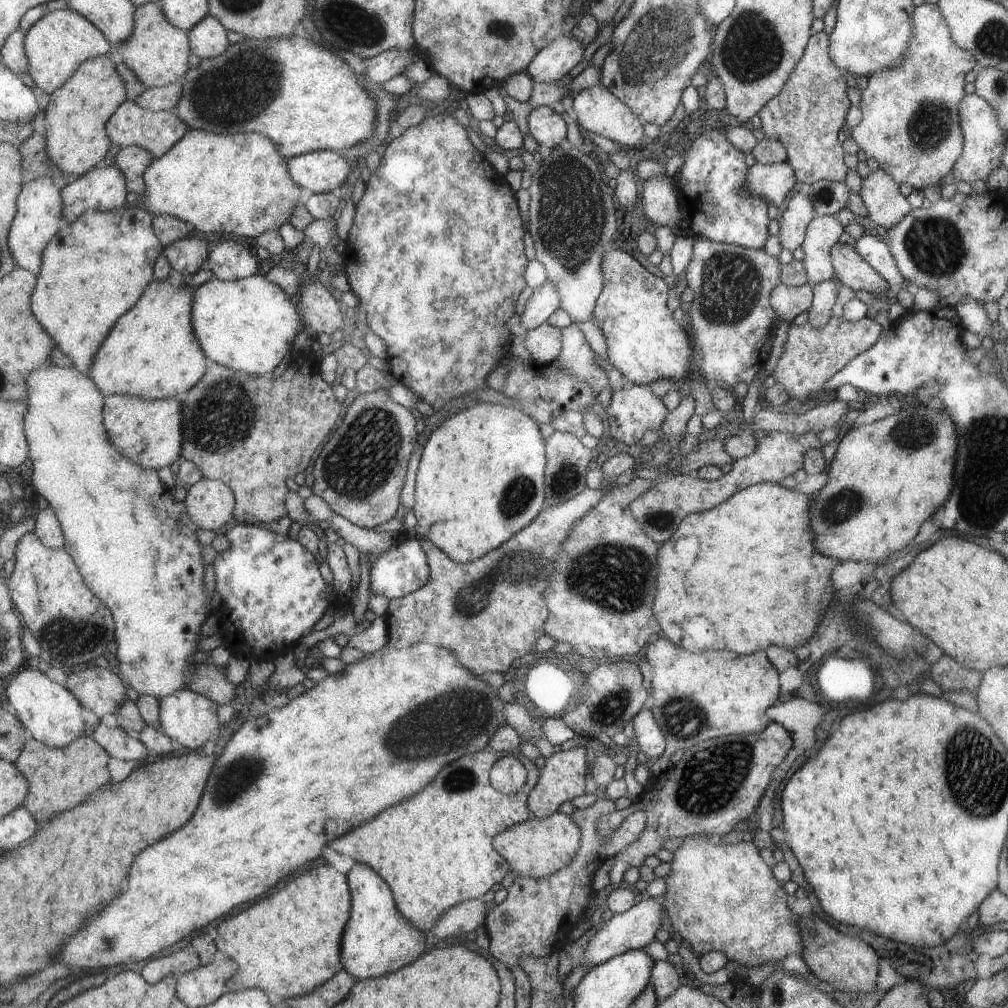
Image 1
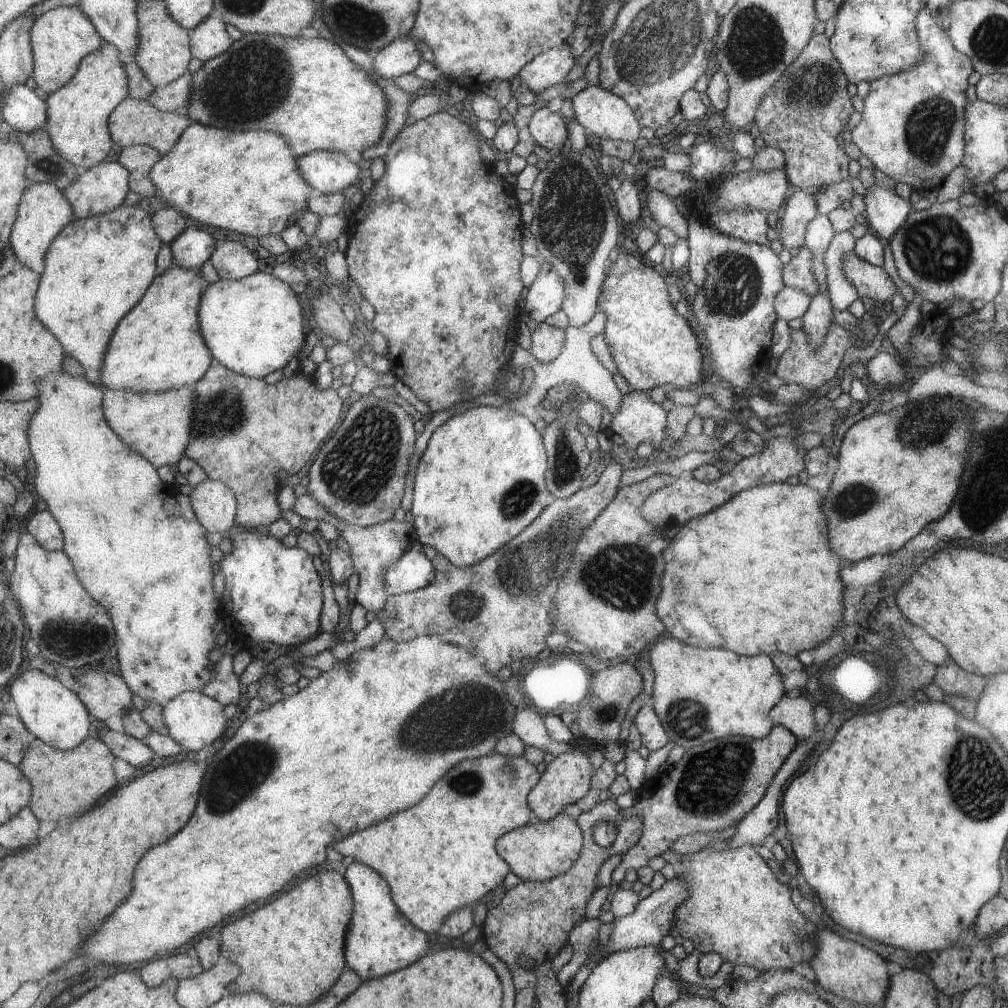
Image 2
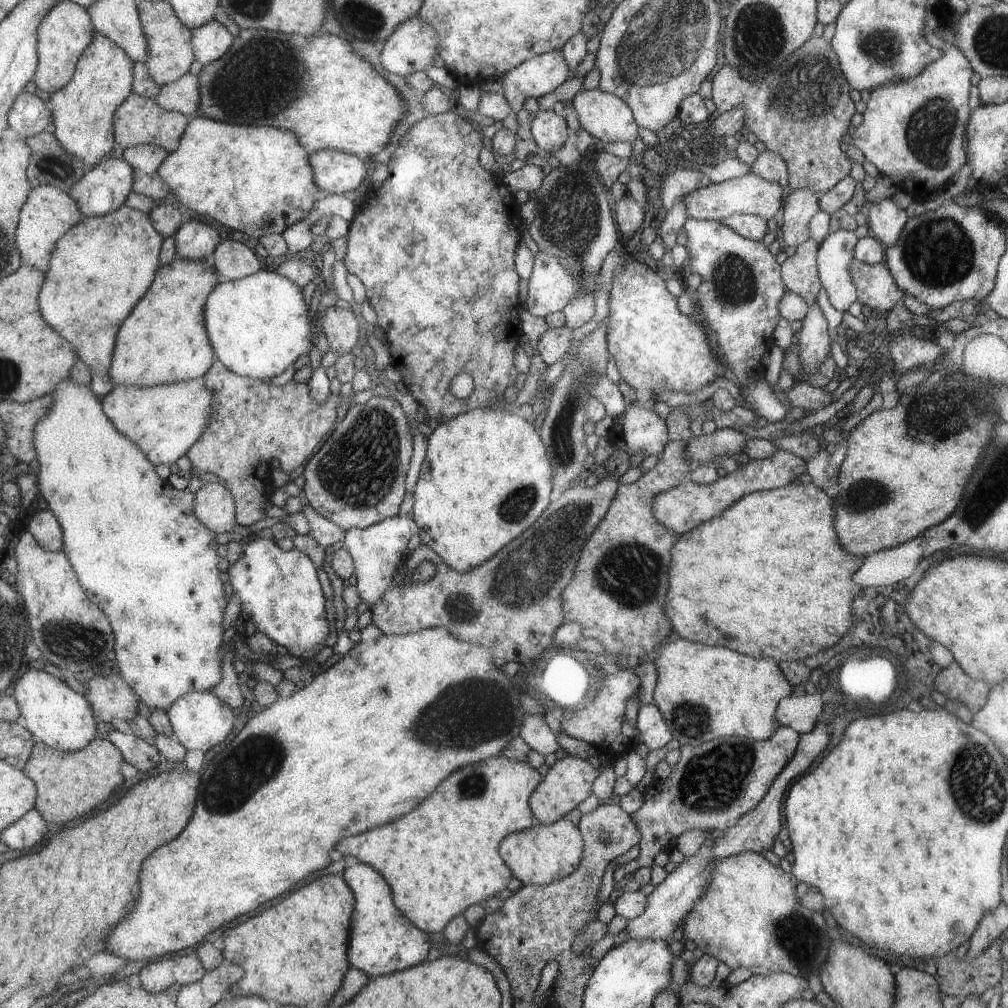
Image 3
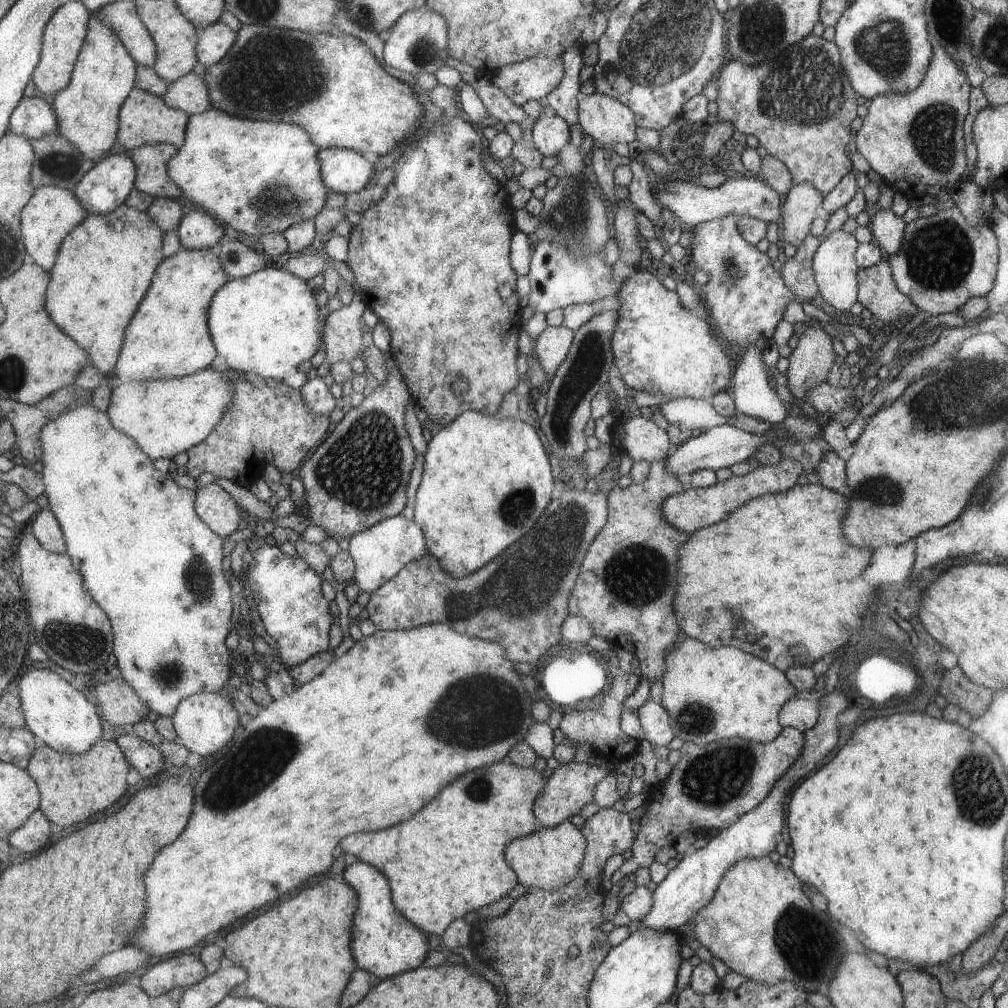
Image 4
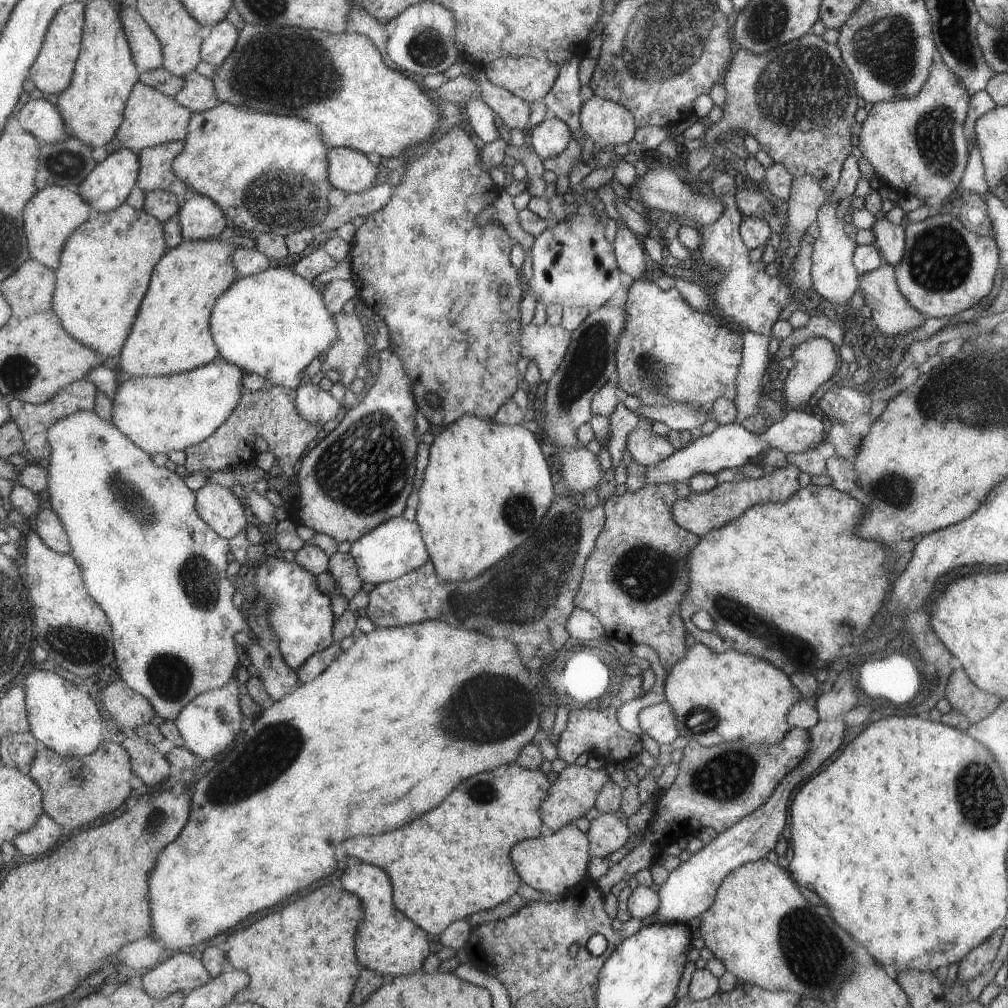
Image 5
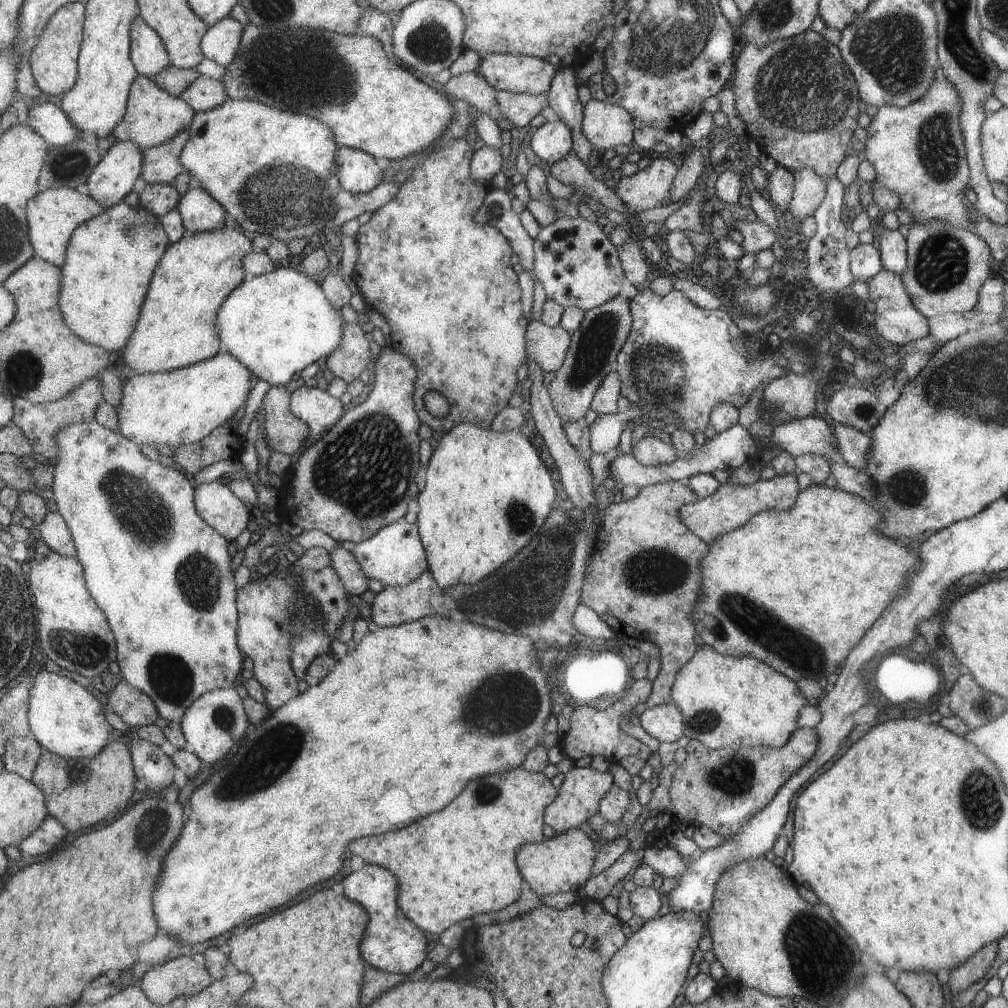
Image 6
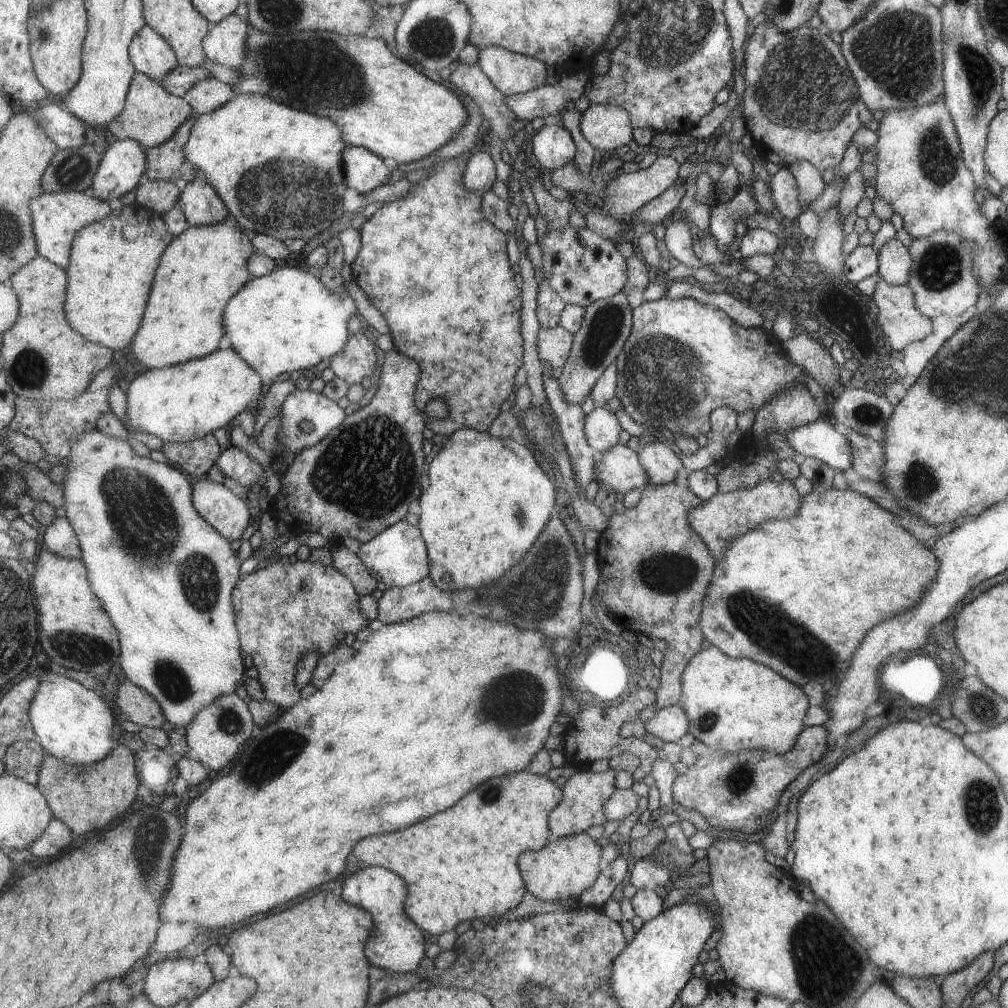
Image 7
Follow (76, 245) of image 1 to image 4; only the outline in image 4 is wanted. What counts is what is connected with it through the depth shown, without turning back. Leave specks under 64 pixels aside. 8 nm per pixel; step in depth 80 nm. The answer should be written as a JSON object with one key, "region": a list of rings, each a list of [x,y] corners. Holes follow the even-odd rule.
{"region":[[[122,204],[109,214],[89,214],[63,241],[50,273],[47,310],[55,316],[55,322],[86,350],[93,364],[108,376],[107,383],[93,390],[92,404],[104,413],[111,406],[117,383],[111,372],[118,364],[127,327],[146,298],[157,267],[166,258],[164,235],[164,230],[147,210],[139,211]]]}

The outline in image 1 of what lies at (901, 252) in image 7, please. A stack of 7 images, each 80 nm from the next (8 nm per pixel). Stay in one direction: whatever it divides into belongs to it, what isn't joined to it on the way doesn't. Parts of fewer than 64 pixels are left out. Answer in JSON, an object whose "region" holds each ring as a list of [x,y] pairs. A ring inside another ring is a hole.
{"region":[[[872,165],[871,172],[867,175],[867,178],[861,180],[862,183],[858,195],[866,208],[867,221],[872,226],[881,226],[881,228],[888,231],[912,209],[905,197],[901,196],[898,189],[899,184],[881,169]]]}

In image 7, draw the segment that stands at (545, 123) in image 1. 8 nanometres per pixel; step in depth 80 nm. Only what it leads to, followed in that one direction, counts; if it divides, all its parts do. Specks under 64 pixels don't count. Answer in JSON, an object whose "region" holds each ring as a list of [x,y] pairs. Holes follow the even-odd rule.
{"region":[[[544,126],[531,138],[533,156],[541,167],[553,171],[574,159],[575,146],[570,133],[562,126]]]}

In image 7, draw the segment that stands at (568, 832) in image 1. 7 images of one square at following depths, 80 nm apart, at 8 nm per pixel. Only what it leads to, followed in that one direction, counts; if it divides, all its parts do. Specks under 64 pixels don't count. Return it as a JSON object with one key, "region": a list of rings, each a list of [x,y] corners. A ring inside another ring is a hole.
{"region":[[[586,832],[575,833],[560,839],[553,838],[538,851],[523,852],[519,856],[519,868],[528,892],[535,898],[556,903],[558,900],[574,898],[586,891],[598,878],[601,847]]]}

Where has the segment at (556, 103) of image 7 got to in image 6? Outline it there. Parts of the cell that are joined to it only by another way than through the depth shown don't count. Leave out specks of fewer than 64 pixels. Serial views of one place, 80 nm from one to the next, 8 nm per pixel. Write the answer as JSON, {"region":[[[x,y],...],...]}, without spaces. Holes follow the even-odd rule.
{"region":[[[497,89],[497,102],[499,102],[499,110],[503,112],[502,116],[516,128],[521,128],[547,106],[547,96],[546,92],[539,96],[531,96]]]}

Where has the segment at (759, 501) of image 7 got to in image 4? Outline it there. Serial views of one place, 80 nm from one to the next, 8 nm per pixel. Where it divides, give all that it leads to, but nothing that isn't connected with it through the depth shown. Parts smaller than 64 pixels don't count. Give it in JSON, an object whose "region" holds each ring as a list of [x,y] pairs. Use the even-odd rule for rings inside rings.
{"region":[[[782,457],[775,464],[751,468],[751,472],[745,476],[732,475],[723,481],[717,481],[710,487],[698,489],[690,487],[686,491],[671,495],[662,504],[663,518],[680,531],[692,533],[700,528],[719,523],[751,499],[757,499],[761,495],[774,495],[787,491],[795,486],[799,474],[801,474],[801,464],[796,460]]]}

